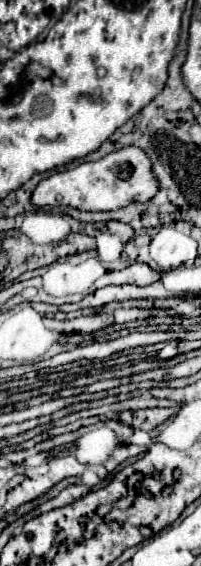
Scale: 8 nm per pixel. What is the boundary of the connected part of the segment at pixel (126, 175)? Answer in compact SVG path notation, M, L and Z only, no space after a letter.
M129 146L95 162L83 162L71 170L55 172L41 180L31 194L35 206L73 206L77 210L117 210L129 202L145 202L157 192L157 178L141 148Z

